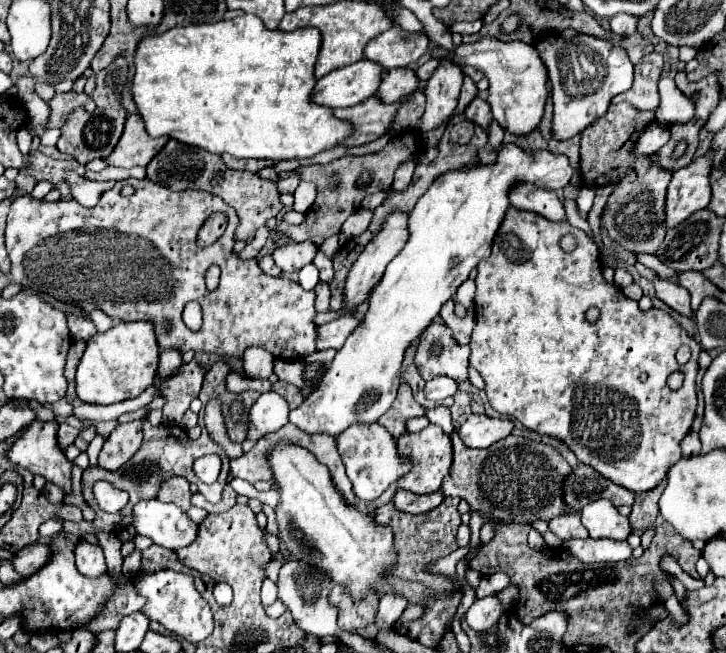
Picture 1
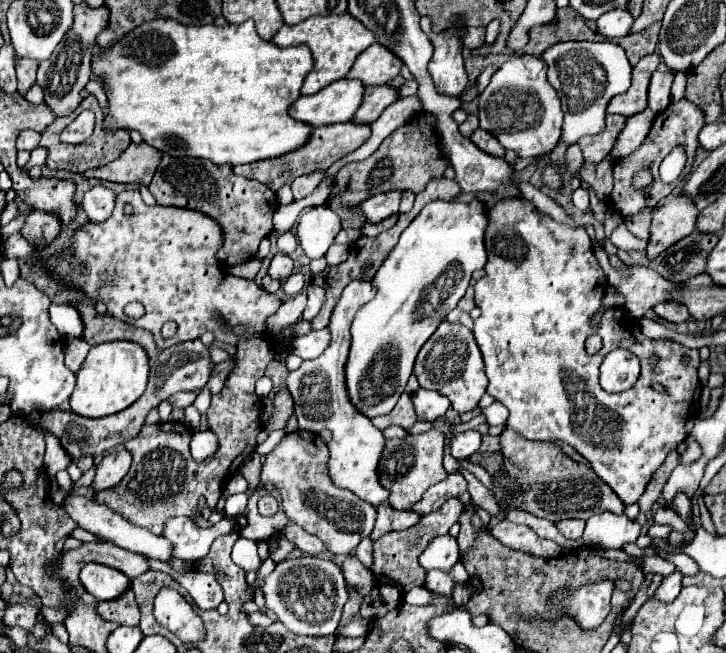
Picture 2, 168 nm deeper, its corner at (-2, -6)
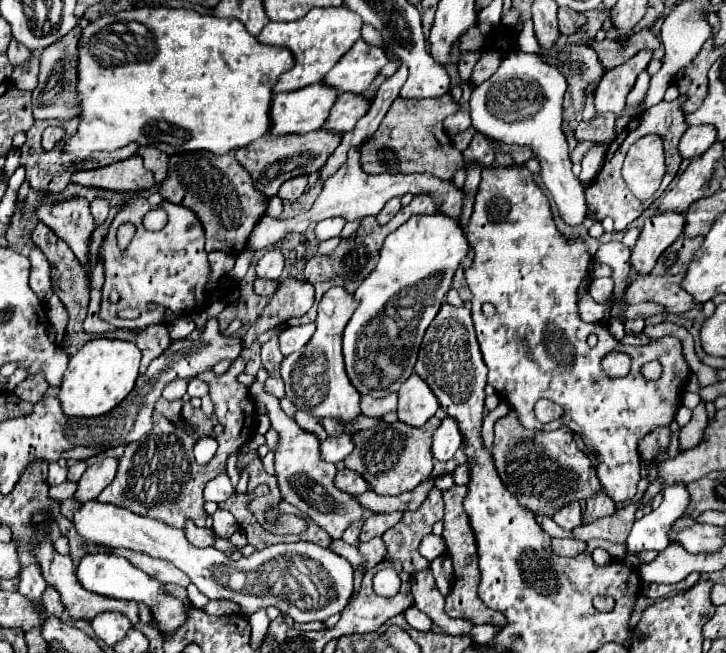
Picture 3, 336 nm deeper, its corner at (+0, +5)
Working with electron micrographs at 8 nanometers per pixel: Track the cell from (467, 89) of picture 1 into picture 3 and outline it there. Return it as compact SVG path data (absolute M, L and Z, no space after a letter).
M468 127L466 131L456 133L456 135L452 137L454 147L456 147L456 149L460 149L460 151L464 151L464 149L468 147L468 143L470 143L470 139L472 139L472 135L474 135L474 133L476 133L476 129L474 129L474 127Z

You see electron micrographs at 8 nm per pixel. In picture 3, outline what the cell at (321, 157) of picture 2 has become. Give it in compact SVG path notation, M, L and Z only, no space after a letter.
M316 129L304 135L290 133L290 135L264 135L262 139L242 147L236 151L236 159L242 163L242 167L252 175L256 187L268 195L274 197L284 181L298 175L310 175L316 173L324 161L330 157L330 153L340 145L342 133L330 133L328 129Z

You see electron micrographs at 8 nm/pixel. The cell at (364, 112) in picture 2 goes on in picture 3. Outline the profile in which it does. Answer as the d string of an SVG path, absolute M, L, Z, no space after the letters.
M340 93L324 127L336 133L346 133L354 129L354 125L358 123L360 117L364 117L368 107L370 107L368 97L360 93Z

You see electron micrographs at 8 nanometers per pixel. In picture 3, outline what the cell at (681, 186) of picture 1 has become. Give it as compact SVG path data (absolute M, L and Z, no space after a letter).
M666 211L648 217L640 231L638 243L632 249L632 257L630 257L632 267L642 275L650 273L660 253L682 235L684 225L686 225L684 213Z

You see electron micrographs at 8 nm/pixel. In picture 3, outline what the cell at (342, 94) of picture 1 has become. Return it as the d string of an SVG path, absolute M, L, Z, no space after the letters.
M314 83L290 93L276 93L272 99L272 133L308 133L324 125L338 91Z

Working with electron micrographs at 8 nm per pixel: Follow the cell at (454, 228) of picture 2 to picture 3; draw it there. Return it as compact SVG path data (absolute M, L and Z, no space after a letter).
M440 211L410 217L386 237L376 269L354 293L360 305L344 329L346 373L360 395L386 397L412 375L424 331L444 303L454 273L470 249L460 221Z

